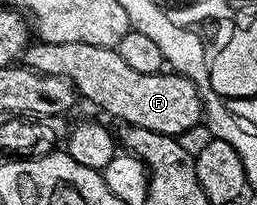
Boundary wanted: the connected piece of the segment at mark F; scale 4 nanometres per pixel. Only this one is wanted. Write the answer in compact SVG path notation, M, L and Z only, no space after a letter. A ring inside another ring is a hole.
M31 42L28 43L21 56L22 63L28 68L41 74L53 74L65 78L75 86L76 93L83 96L91 104L104 108L111 116L116 116L127 126L153 130L157 134L165 134L176 138L182 137L182 132L195 128L204 119L203 103L199 98L199 91L195 84L184 76L171 70L154 72L153 74L141 74L138 70L132 70L117 54L114 48L105 46L89 46L85 42Z

